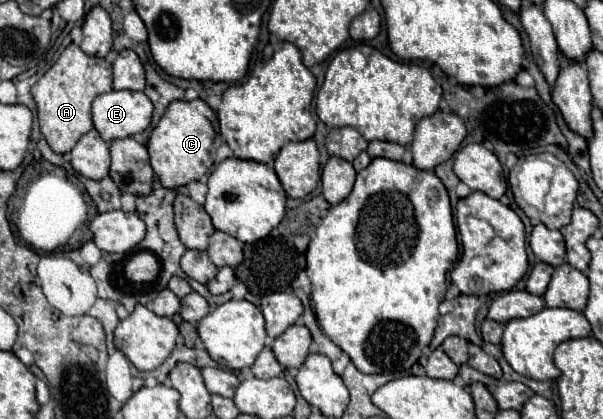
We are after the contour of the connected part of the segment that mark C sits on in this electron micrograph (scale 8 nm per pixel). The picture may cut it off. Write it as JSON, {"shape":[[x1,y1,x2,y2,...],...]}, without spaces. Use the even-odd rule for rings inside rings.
{"shape":[[200,98,192,102,174,100,160,118,158,126,152,130,152,136,148,140,150,164,154,168,154,174,160,178,162,186,180,188,186,186,190,180,200,180,210,172,216,130,212,122,206,118,206,112,212,110]]}

